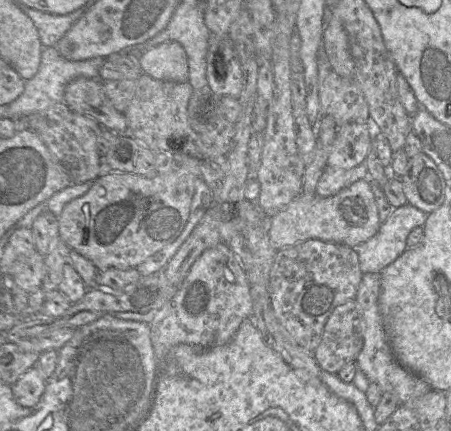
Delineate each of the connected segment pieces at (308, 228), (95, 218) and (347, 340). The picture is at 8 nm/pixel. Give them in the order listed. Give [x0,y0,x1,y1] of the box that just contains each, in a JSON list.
[[267,179,380,251],[59,165,198,270],[312,300,363,374]]

